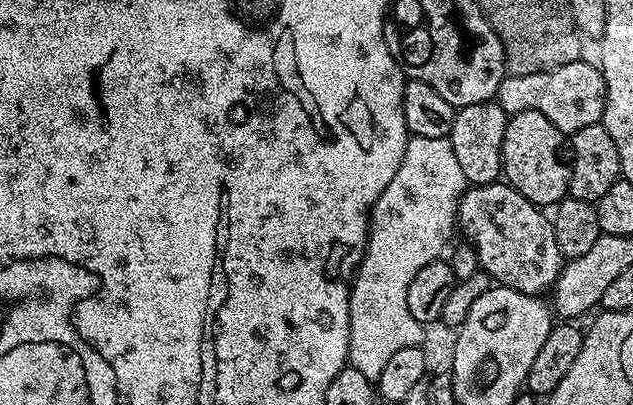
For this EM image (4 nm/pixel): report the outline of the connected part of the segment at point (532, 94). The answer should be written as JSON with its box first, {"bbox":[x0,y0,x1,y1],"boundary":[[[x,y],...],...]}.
{"bbox":[495,62,606,137],"boundary":[[[595,62],[571,63],[562,65],[562,69],[554,69],[546,73],[530,73],[529,75],[508,75],[500,82],[500,88],[496,90],[495,102],[500,104],[501,109],[509,117],[520,111],[537,111],[560,130],[561,136],[571,137],[578,133],[578,129],[586,129],[586,125],[594,125],[601,122],[604,117],[604,102],[606,101],[606,85],[604,84],[604,73]]]}

